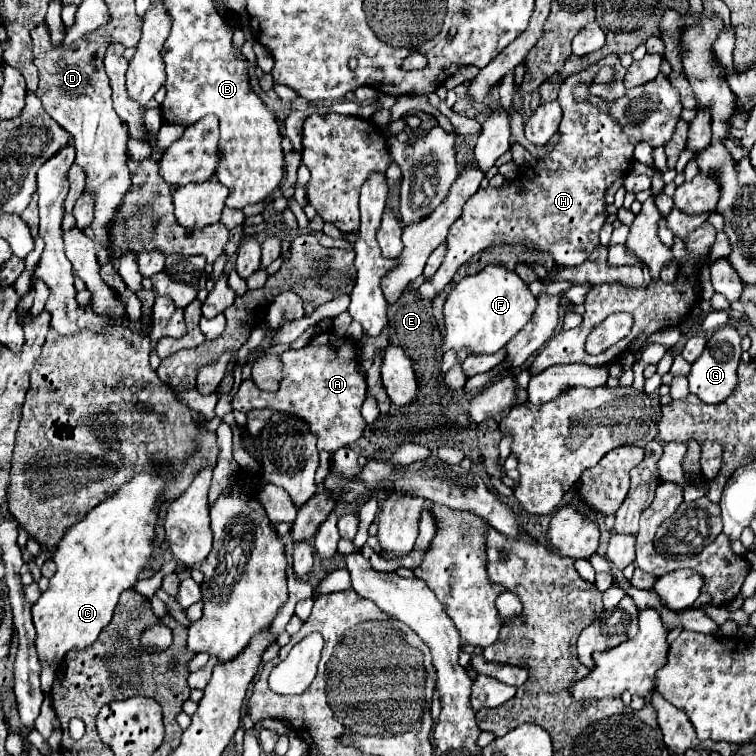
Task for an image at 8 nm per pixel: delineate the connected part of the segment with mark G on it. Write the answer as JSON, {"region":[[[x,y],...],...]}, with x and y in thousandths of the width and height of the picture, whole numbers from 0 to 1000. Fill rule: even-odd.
{"region":[[[966,430],[942,438],[937,443],[934,462],[931,462],[929,472],[915,483],[915,488],[910,493],[913,520],[923,522],[931,533],[939,533],[939,536],[960,530],[966,525],[966,520],[971,517],[971,512],[976,509],[974,488],[976,488],[979,472],[981,472],[981,456],[979,454],[981,454],[981,443]]]}

